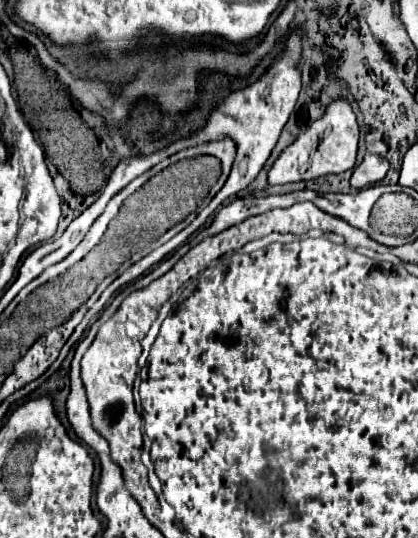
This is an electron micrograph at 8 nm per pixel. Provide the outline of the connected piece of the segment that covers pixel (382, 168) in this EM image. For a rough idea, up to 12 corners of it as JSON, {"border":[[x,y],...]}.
{"border":[[367,153],[351,175],[351,187],[375,185],[387,175],[389,163]]}

